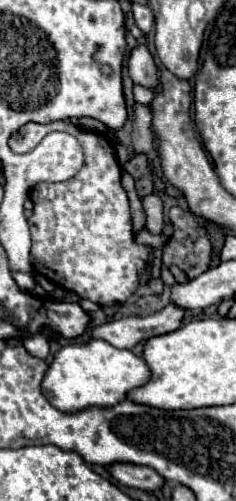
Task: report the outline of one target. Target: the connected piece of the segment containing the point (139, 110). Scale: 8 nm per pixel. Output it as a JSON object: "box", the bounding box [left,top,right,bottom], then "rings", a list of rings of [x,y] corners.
{"box":[133,104,153,154],"rings":[[[135,104],[133,120],[133,150],[135,154],[149,152],[153,148],[153,128],[151,128],[151,110],[147,106]]]}

